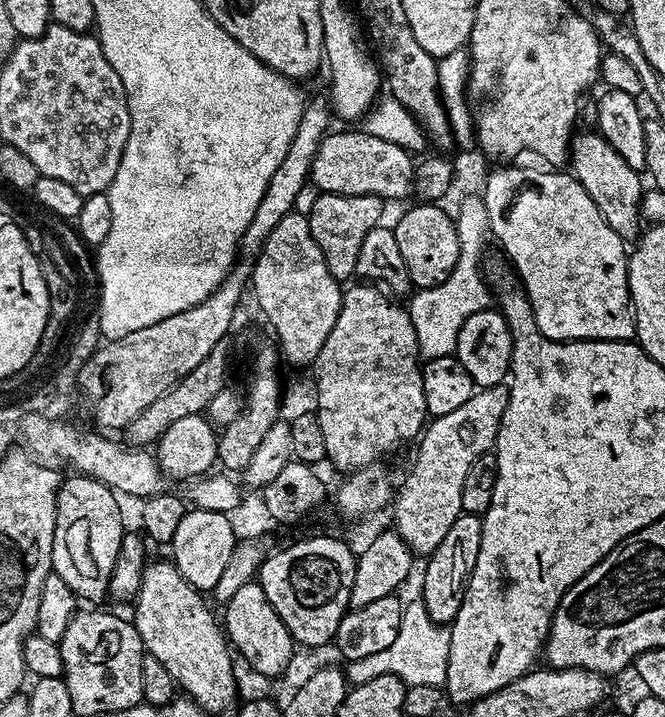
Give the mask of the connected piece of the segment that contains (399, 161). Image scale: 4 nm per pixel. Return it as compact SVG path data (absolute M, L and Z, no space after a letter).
M365 130L358 132L329 131L318 146L311 171L311 183L321 193L332 192L336 196L379 196L385 202L400 200L403 196L412 196L414 192L413 153L402 146L388 142L385 138L375 137Z

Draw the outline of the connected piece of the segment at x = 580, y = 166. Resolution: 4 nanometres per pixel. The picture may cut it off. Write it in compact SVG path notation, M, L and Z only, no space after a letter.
M577 131L572 137L572 147L570 149L571 175L576 177L577 182L594 198L594 206L606 218L606 222L611 226L625 242L632 242L641 235L642 217L640 215L640 175L637 169L626 166L622 154L606 142L606 138L601 136L599 131L592 132Z

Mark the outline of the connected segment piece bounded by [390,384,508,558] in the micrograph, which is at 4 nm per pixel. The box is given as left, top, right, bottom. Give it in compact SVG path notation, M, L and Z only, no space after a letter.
M495 384L489 388L482 388L473 391L470 402L465 402L463 406L458 406L458 410L453 410L450 414L429 419L426 427L419 437L416 448L416 461L412 464L412 469L394 492L394 503L391 505L394 531L398 533L406 542L406 546L417 557L427 558L434 550L438 550L442 538L446 538L446 533L450 531L450 526L462 515L462 482L466 482L466 474L470 466L484 452L491 452L496 446L496 435L502 414L506 410L508 401L508 388L504 384Z

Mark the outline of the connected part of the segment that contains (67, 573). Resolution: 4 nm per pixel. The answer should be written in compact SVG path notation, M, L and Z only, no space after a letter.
M72 474L56 495L56 529L52 547L52 571L63 578L81 601L108 596L108 583L114 570L114 558L122 546L126 531L120 517L117 493L91 476Z

